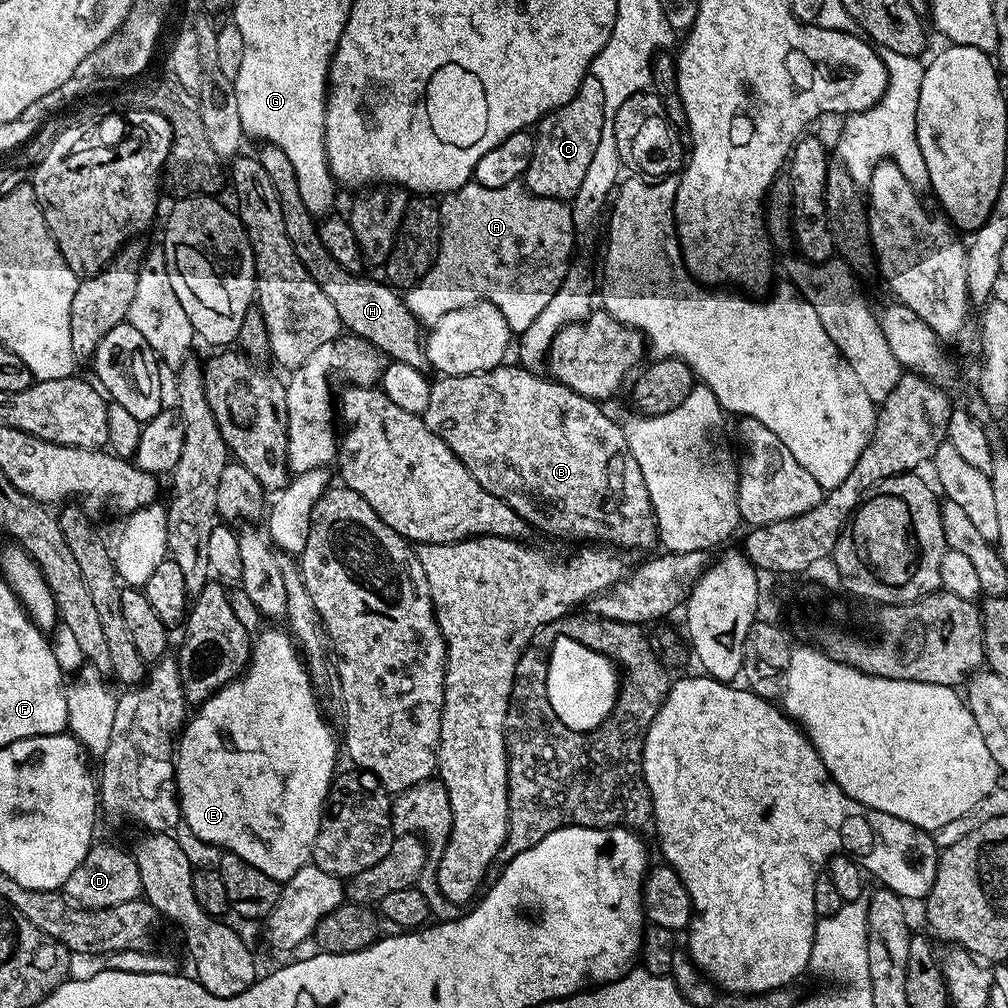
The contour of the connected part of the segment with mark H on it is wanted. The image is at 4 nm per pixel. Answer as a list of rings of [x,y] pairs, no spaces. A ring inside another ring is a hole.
[[[261,143],[259,148],[258,158],[262,166],[266,166],[266,174],[270,174],[270,182],[274,182],[274,191],[278,193],[278,203],[282,206],[286,238],[290,238],[290,246],[294,246],[298,262],[302,262],[310,278],[314,278],[314,282],[322,286],[322,294],[326,294],[326,298],[334,302],[334,310],[338,310],[341,325],[351,335],[373,344],[389,361],[421,370],[427,369],[429,362],[426,336],[420,321],[404,303],[403,295],[387,283],[379,284],[376,280],[367,280],[364,274],[346,271],[334,259],[320,240],[320,230],[313,213],[308,212],[306,202],[302,202],[302,194],[298,191],[298,174],[294,174],[290,158],[286,158],[280,148],[274,148],[271,144]]]

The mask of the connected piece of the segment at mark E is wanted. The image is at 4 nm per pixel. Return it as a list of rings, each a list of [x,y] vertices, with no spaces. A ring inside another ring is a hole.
[[[268,626],[265,632],[255,633],[250,663],[244,669],[244,675],[232,680],[225,688],[219,688],[209,700],[199,705],[196,717],[185,723],[178,736],[178,763],[176,769],[176,790],[180,815],[183,823],[204,844],[217,844],[224,852],[233,852],[238,858],[250,862],[250,866],[258,866],[262,874],[270,874],[270,878],[281,882],[298,874],[302,865],[312,859],[314,838],[318,838],[320,820],[325,814],[326,805],[330,799],[330,785],[337,775],[336,748],[338,752],[338,736],[332,733],[330,725],[324,721],[324,712],[316,701],[317,689],[314,687],[312,677],[308,675],[307,667],[296,647],[296,641],[283,627]]]

